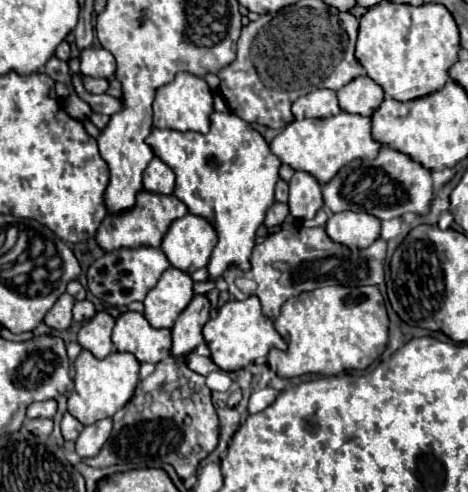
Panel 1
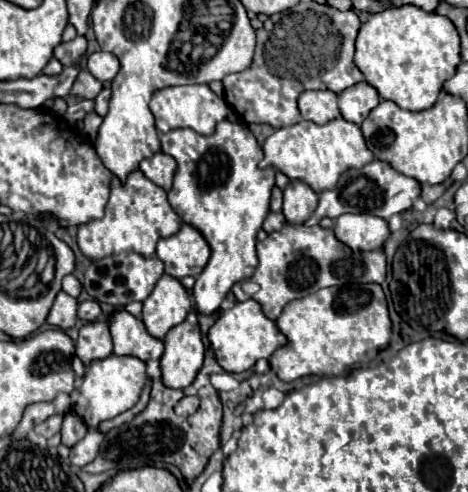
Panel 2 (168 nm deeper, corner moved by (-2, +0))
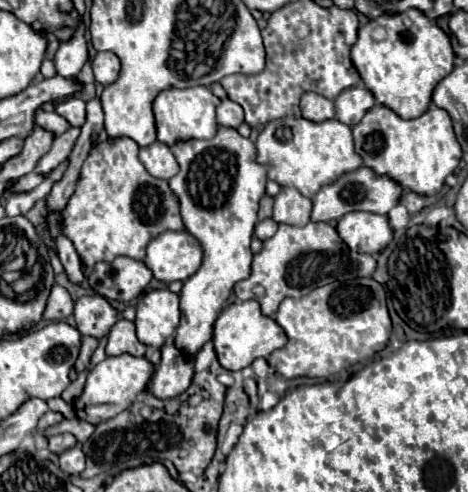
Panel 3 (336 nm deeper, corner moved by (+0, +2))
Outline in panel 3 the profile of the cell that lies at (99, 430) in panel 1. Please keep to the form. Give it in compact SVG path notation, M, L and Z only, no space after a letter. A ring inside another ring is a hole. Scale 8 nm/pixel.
M74 445L74 447L70 447L70 451L64 451L60 455L60 467L68 475L82 473L84 465L86 465L86 455L84 455L84 451L82 451L80 445Z

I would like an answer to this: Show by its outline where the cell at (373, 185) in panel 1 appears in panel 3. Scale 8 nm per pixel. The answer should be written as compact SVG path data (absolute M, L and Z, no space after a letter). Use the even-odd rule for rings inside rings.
M358 167L356 171L350 171L342 177L338 177L334 183L322 187L312 203L312 221L330 221L330 219L340 219L342 215L350 213L350 211L370 211L370 213L378 213L378 215L388 215L388 211L398 205L400 197L402 197L402 185L386 175L376 175L374 171L370 171L370 167Z

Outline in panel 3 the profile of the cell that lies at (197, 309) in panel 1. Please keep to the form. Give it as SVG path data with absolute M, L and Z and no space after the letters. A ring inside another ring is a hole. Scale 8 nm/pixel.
M174 343L162 347L162 361L152 379L152 393L158 399L172 399L182 395L194 377L194 357L178 351Z

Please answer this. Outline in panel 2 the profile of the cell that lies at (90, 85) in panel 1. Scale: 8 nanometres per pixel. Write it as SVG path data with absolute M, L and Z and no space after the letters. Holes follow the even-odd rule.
M80 71L72 89L70 89L70 95L78 97L78 99L94 99L102 89L102 83L96 81L96 77L92 77L90 71Z

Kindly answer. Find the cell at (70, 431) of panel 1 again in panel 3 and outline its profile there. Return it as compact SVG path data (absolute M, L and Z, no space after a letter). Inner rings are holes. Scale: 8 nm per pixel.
M60 433L60 435L50 437L50 451L54 451L54 453L62 453L62 451L74 447L76 443L78 443L78 441L76 441L76 437L74 437L72 433Z

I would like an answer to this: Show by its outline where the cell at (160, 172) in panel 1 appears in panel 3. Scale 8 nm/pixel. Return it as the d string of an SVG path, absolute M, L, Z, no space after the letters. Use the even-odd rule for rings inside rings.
M156 141L144 149L140 149L140 161L146 171L156 179L170 179L178 173L178 161L172 155L170 147Z

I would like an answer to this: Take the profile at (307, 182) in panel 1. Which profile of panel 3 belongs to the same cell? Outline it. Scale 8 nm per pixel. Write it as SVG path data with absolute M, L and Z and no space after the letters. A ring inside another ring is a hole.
M282 187L274 197L274 215L272 219L288 225L306 225L310 221L312 201L304 197L296 187Z

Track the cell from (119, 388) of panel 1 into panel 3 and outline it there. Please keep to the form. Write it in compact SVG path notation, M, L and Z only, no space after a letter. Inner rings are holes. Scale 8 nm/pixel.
M118 355L118 357L106 357L102 363L94 365L88 371L88 381L84 385L82 395L74 401L74 411L78 419L84 419L88 423L102 423L106 419L112 419L114 415L126 411L136 395L146 389L152 375L152 363L146 357L134 357L134 355Z

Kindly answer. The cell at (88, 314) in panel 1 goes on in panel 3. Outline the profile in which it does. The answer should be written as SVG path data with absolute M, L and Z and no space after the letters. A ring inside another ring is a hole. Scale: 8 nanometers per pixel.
M84 295L74 303L74 319L82 335L100 339L118 321L118 311L100 295Z

